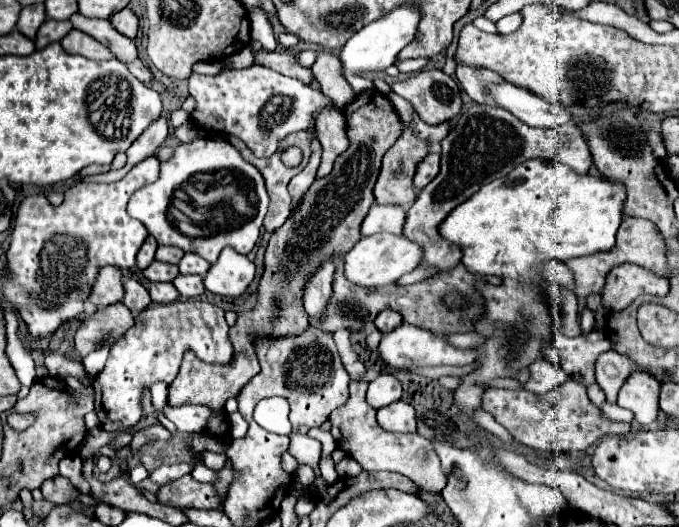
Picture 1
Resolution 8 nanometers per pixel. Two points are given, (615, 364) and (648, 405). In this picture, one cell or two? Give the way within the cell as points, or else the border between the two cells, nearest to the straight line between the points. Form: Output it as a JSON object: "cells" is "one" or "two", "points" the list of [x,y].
{"cells":"two","points":[[617,403],[618,394],[620,388],[622,387],[622,384],[626,381],[626,378],[628,378],[628,376],[633,371],[639,370],[640,368]]}

